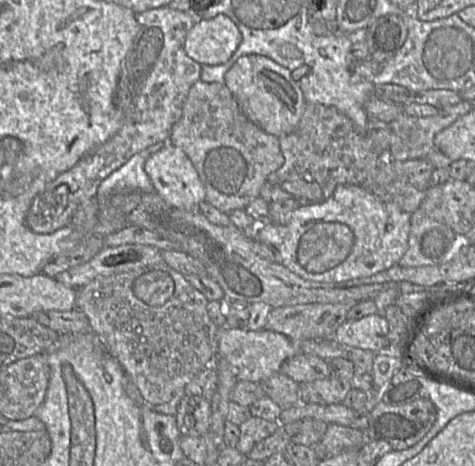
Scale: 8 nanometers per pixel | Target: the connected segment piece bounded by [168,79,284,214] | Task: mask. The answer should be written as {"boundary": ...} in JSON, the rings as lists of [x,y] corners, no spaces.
{"boundary":[[[198,81],[190,88],[169,144],[182,149],[205,187],[205,200],[229,214],[260,196],[267,178],[284,163],[280,139],[251,122],[224,83]]]}

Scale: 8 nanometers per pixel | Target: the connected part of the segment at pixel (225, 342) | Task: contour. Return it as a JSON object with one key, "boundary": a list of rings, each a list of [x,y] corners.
{"boundary":[[[224,327],[218,330],[217,358],[224,358],[232,365],[233,373],[239,381],[259,383],[279,372],[286,359],[300,353],[298,343],[283,334],[264,329],[251,331]]]}

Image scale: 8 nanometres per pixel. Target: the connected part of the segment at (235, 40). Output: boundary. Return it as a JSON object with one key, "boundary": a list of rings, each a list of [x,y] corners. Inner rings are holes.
{"boundary":[[[226,15],[212,19],[195,19],[184,42],[186,54],[200,65],[226,62],[242,40],[236,24]]]}

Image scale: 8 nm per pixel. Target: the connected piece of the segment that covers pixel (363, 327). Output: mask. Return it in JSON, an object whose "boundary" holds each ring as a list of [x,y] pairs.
{"boundary":[[[378,313],[365,316],[356,321],[345,321],[334,333],[334,339],[344,345],[377,353],[388,347],[387,323]]]}

